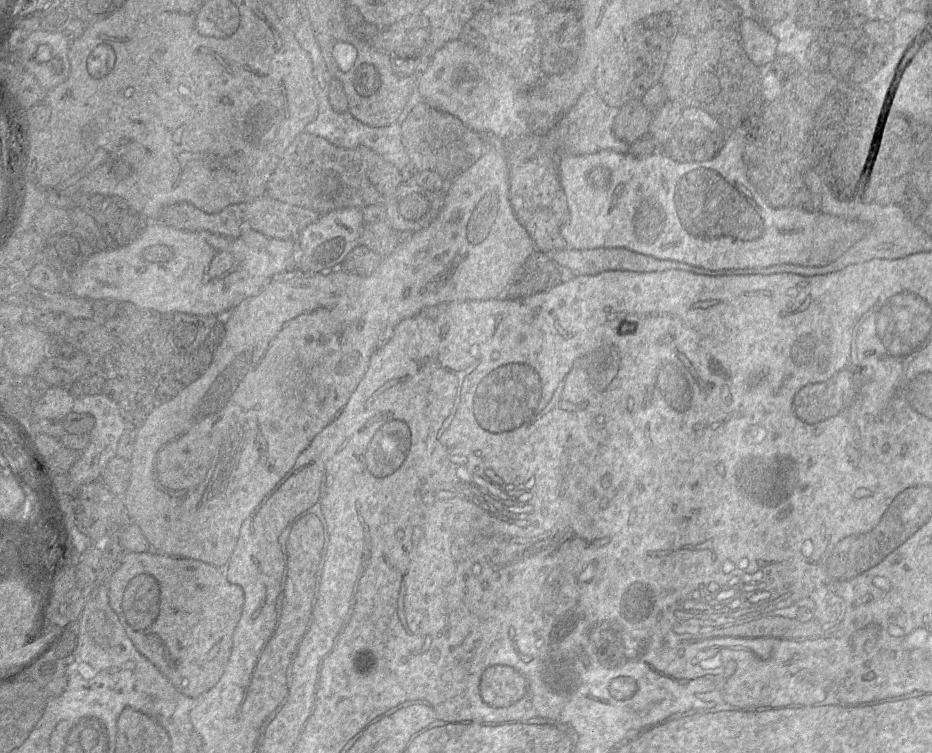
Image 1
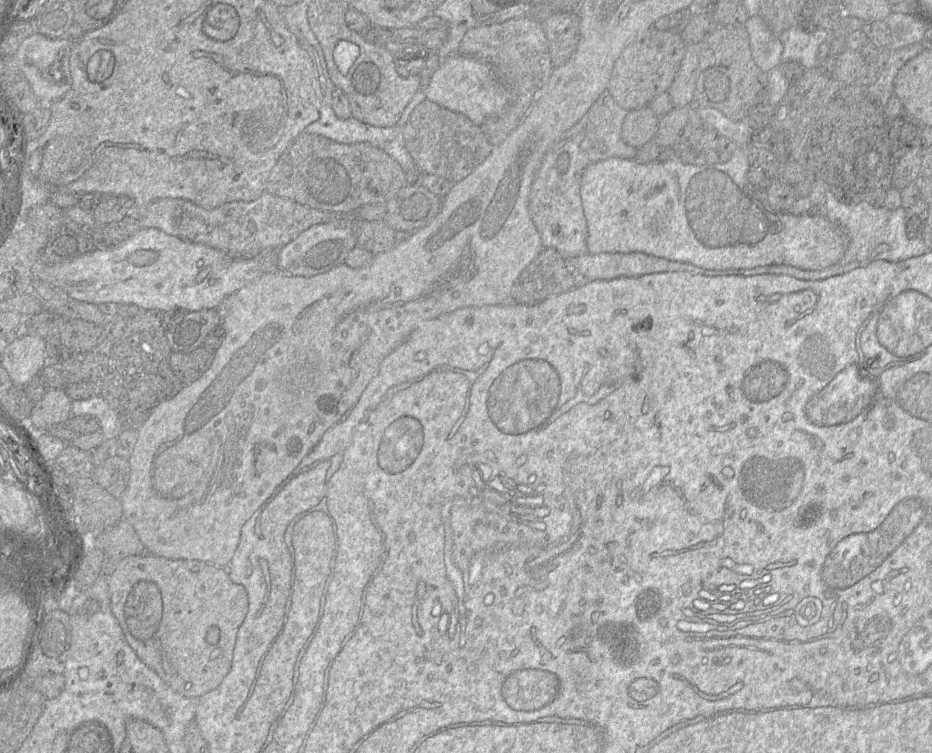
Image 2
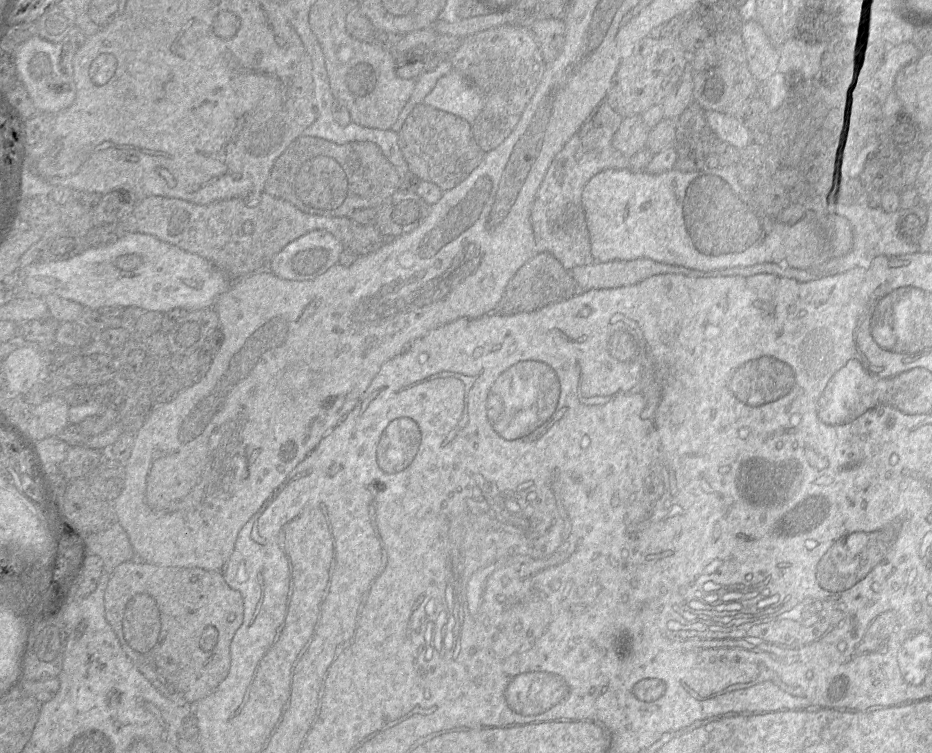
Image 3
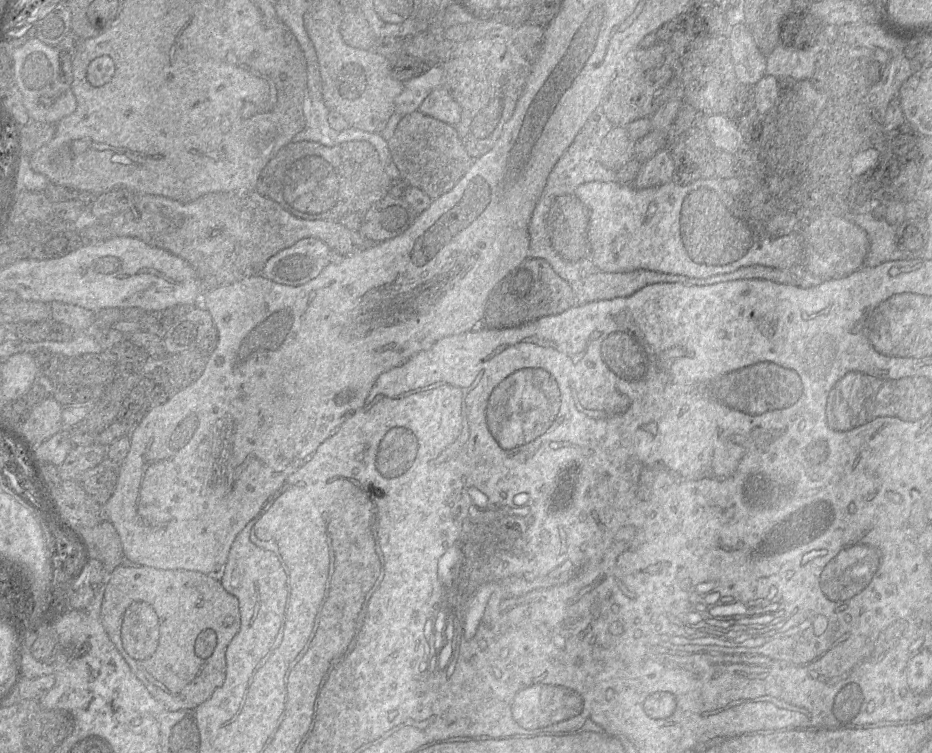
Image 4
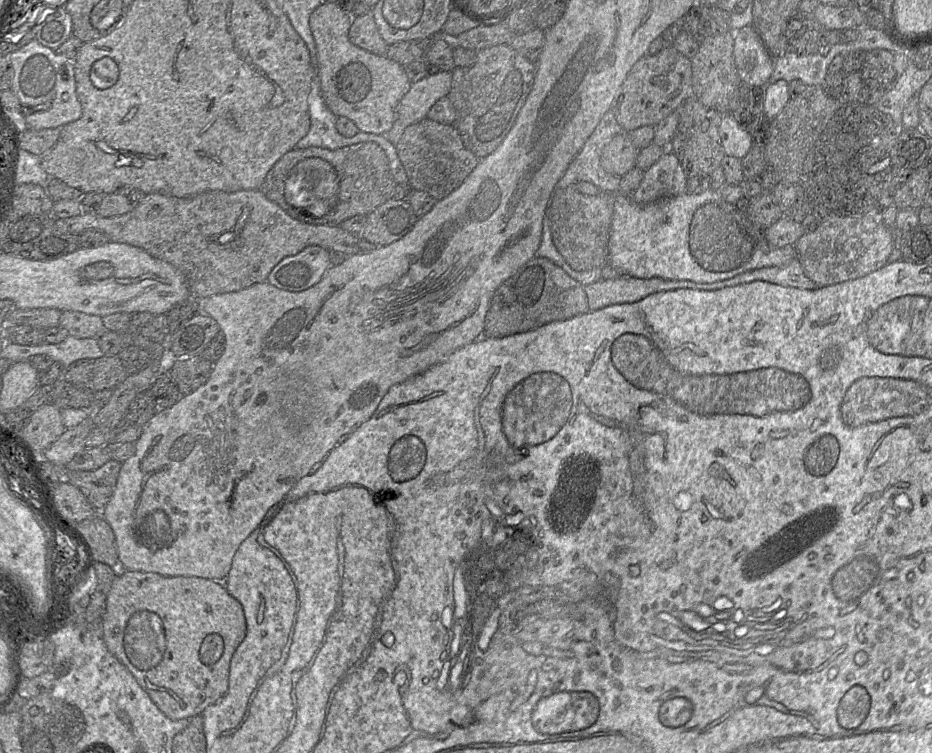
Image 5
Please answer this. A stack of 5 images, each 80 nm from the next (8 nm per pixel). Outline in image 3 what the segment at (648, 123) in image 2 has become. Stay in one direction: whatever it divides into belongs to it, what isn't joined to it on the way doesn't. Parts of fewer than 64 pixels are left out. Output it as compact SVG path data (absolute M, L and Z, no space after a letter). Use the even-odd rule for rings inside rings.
M642 115L624 118L612 138L613 147L631 158L646 148L651 129L644 123Z

